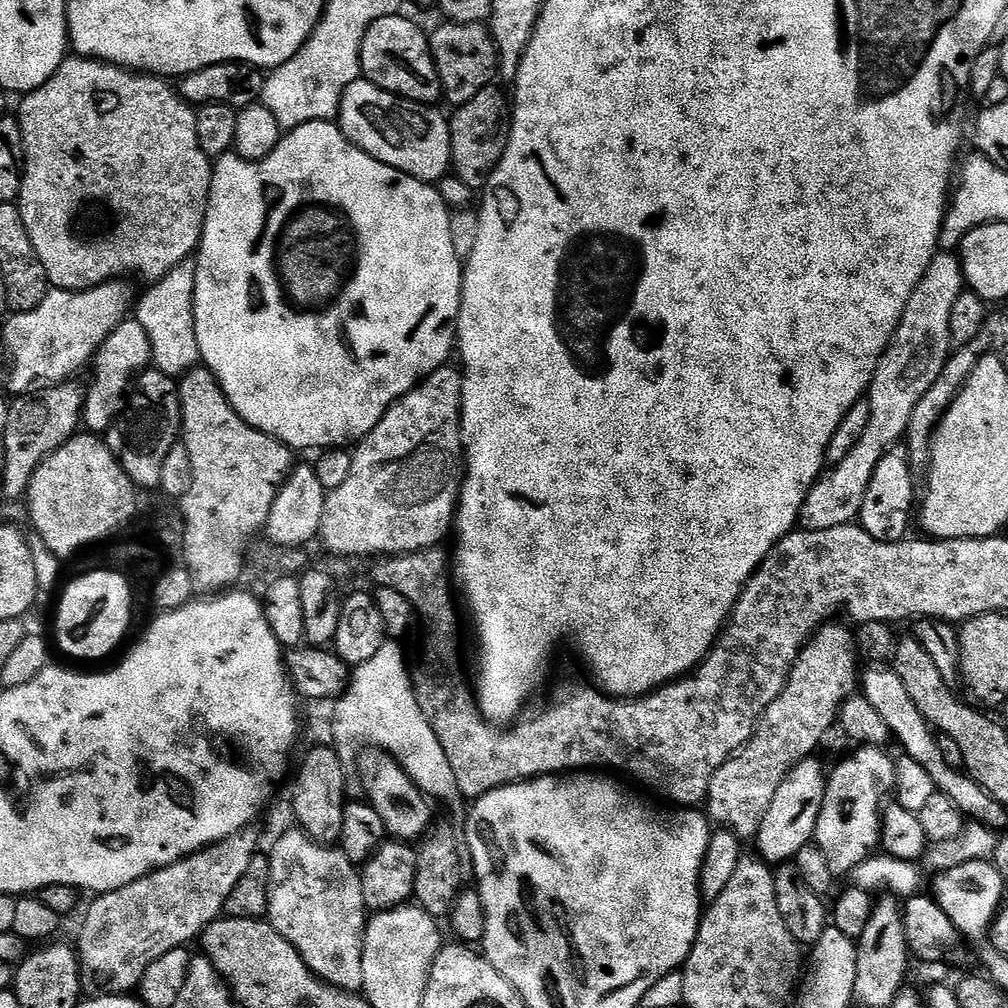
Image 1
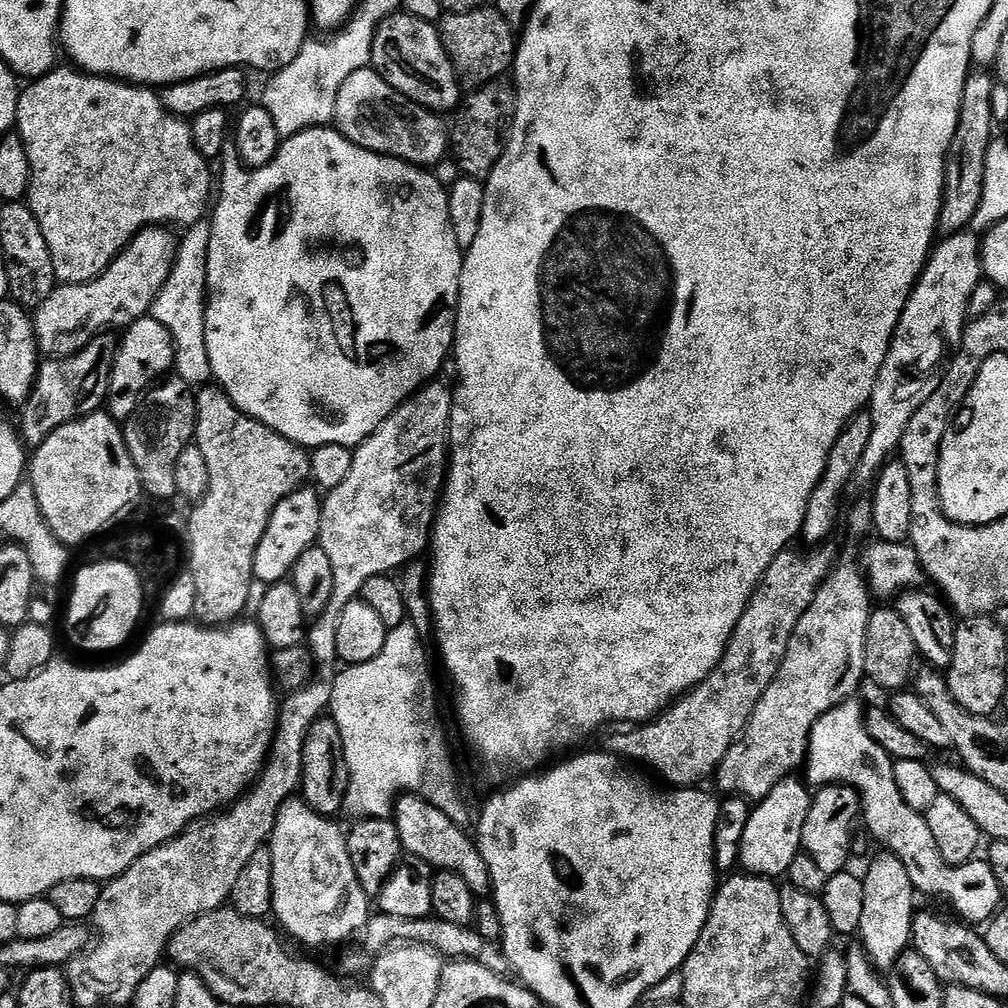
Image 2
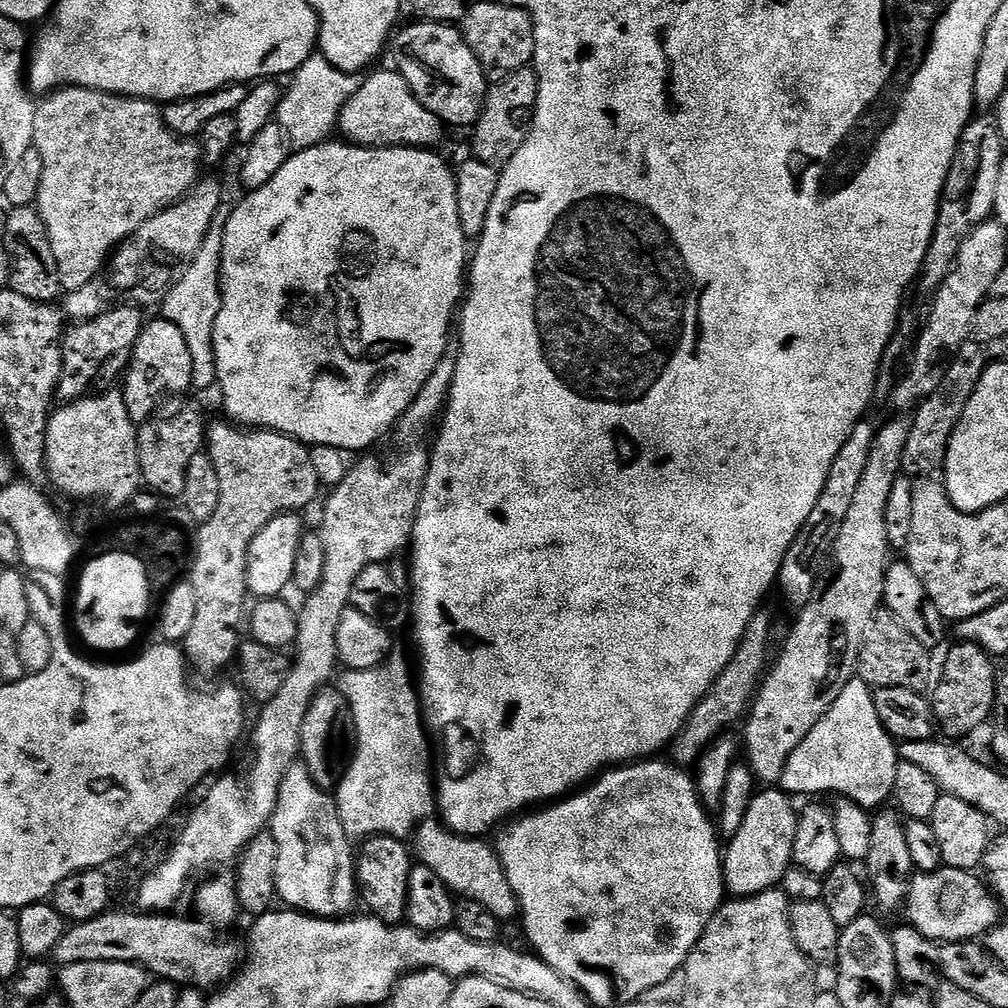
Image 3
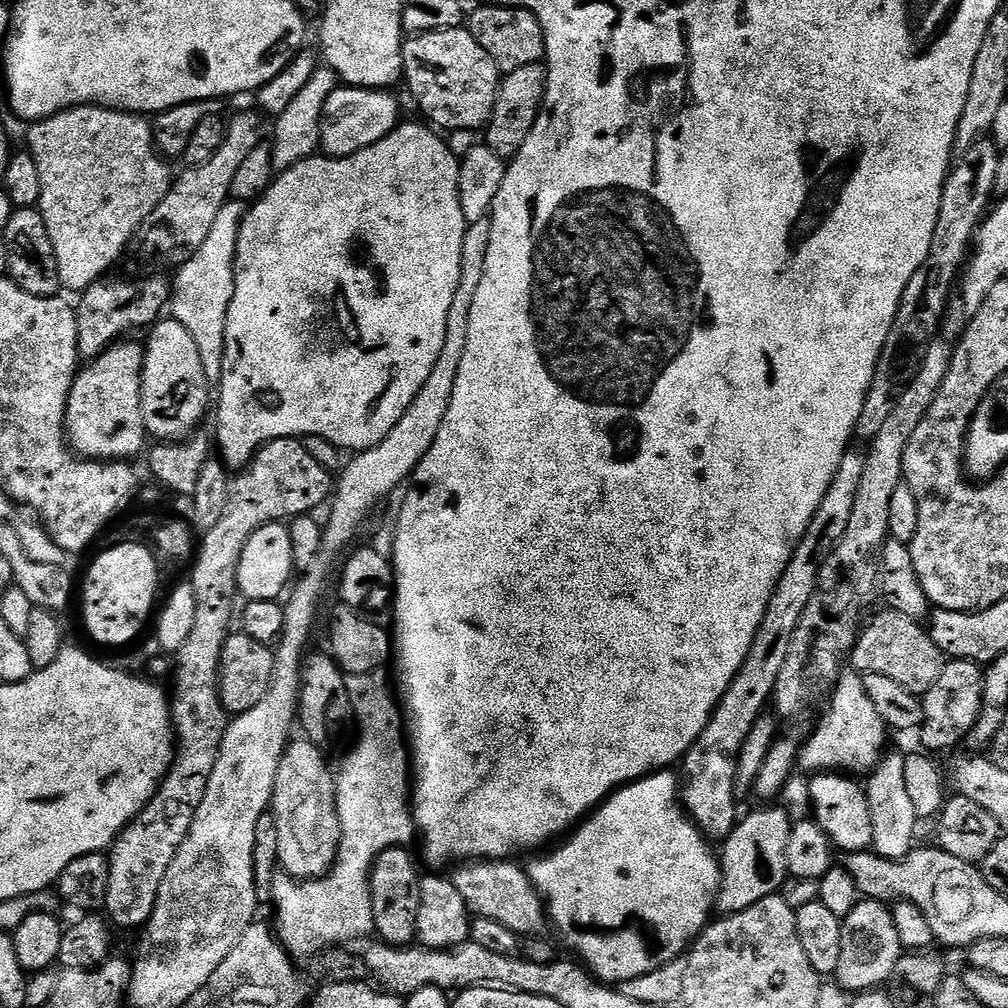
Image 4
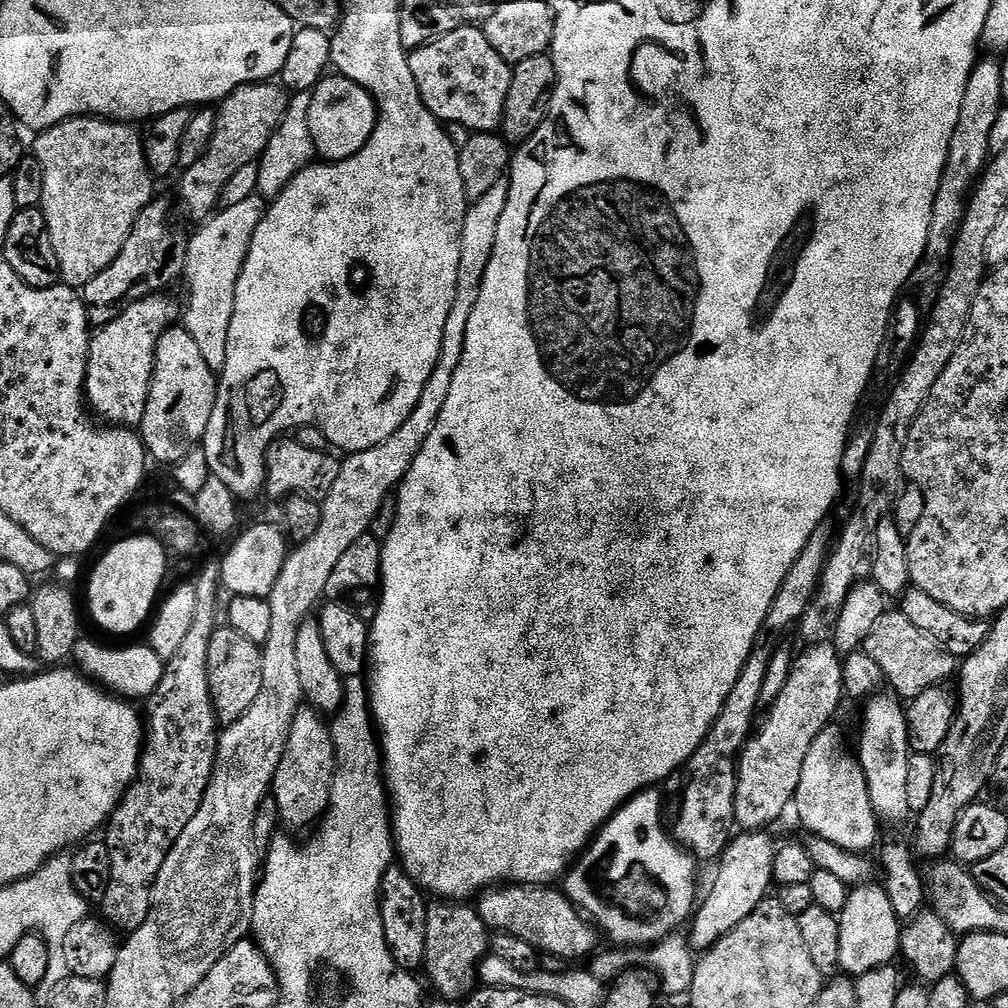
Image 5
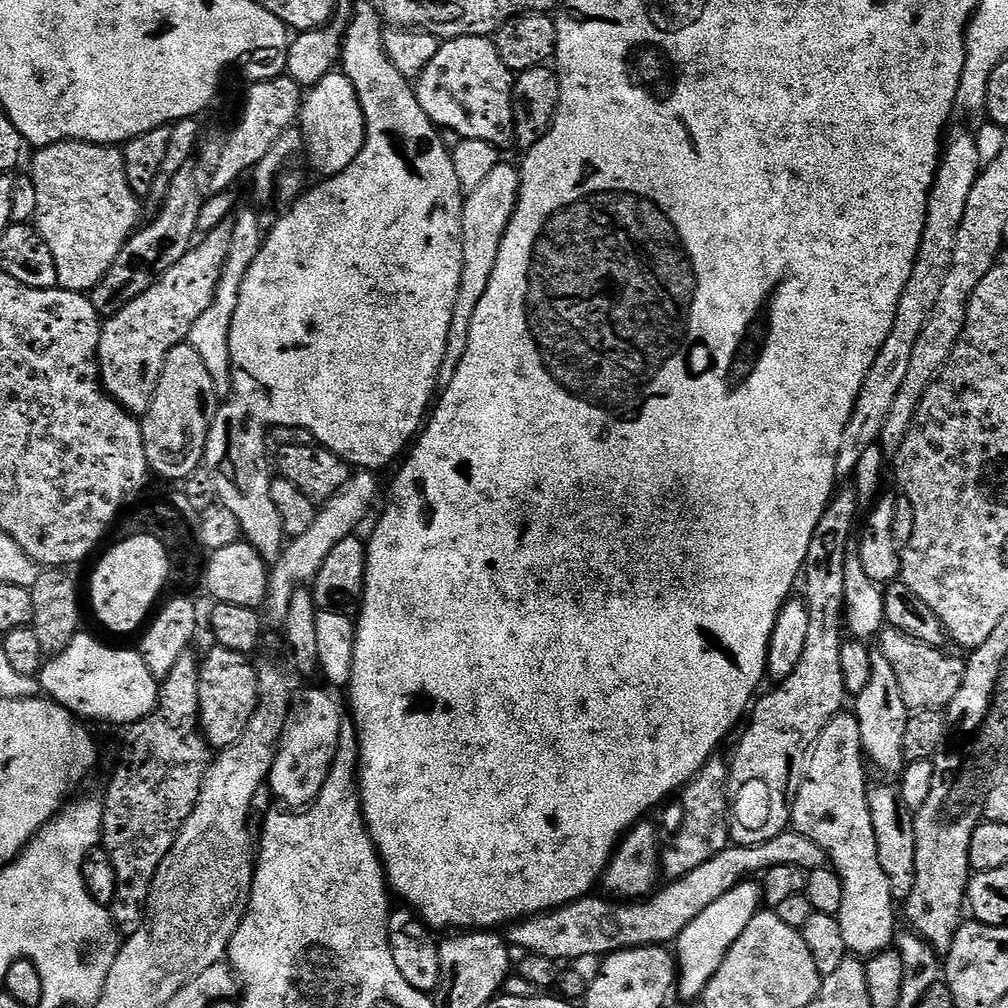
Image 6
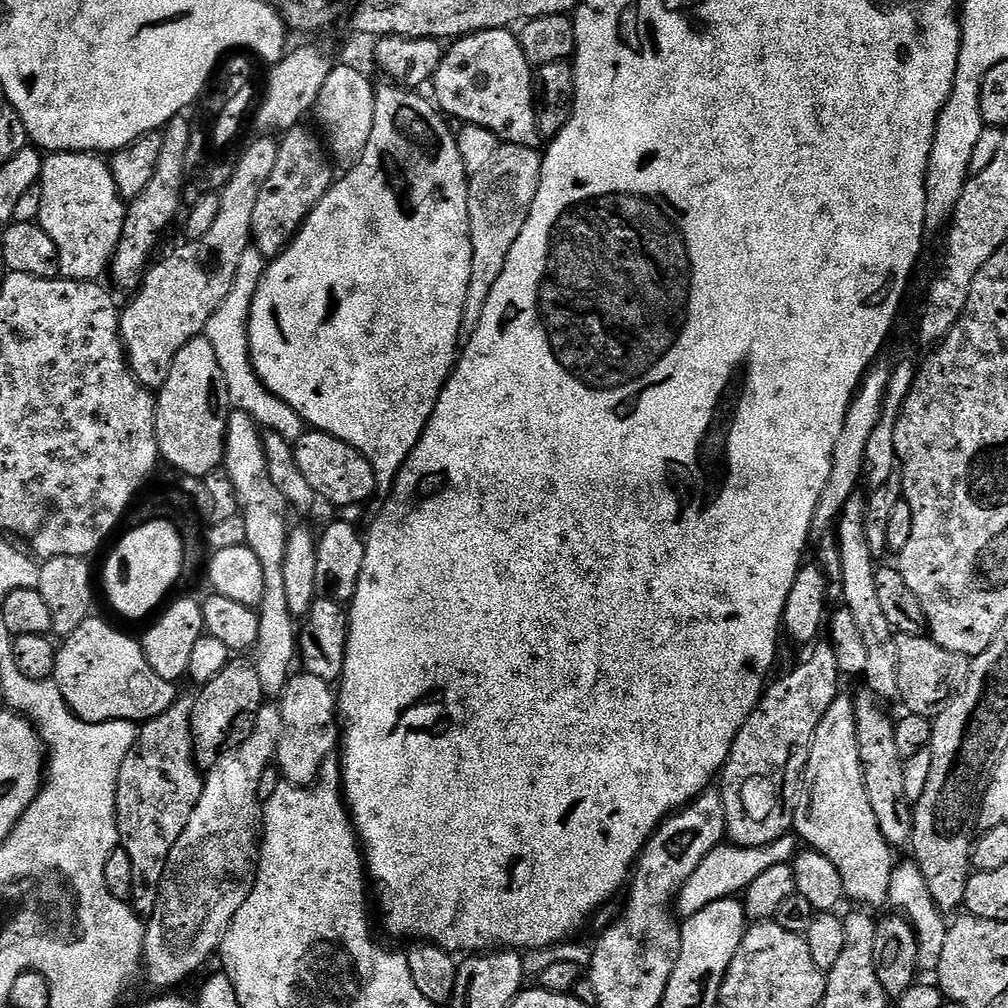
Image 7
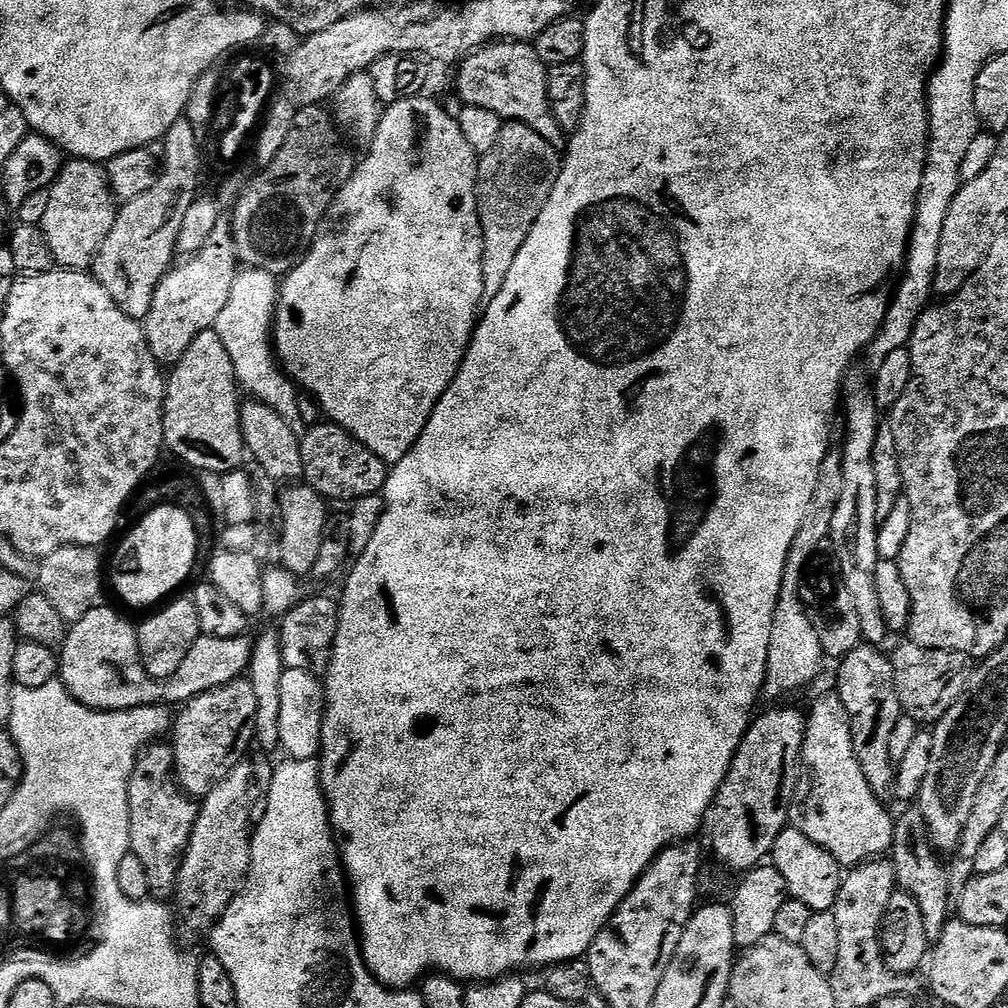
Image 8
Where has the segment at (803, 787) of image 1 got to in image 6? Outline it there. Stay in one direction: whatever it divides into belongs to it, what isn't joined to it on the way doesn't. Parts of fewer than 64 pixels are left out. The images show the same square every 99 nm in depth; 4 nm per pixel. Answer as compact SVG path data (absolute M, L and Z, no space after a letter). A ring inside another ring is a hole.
M755 879L743 880L730 894L722 894L718 902L713 902L707 910L702 910L686 930L682 930L675 951L678 955L678 996L684 1000L699 1001L703 997L706 986L710 986L710 978L718 974L718 966L730 954L730 946L738 942L742 930L750 926L750 918L762 908L762 888Z

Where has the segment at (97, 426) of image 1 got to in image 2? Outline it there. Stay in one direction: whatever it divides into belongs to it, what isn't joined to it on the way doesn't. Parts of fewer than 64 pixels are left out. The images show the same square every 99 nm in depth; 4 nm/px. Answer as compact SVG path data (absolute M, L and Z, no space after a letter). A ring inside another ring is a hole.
M150 314L134 322L123 336L118 344L106 401L108 415L113 416L118 422L128 419L144 393L161 378L167 377L173 371L176 362L176 343L172 340L170 330L166 330L166 326L162 326L162 322L158 322Z

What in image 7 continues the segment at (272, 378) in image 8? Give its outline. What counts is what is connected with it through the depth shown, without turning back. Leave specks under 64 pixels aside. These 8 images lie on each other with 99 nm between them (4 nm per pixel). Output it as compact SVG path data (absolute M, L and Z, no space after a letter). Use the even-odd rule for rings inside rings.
M249 246L242 254L242 262L238 262L238 274L234 278L234 286L230 286L230 294L214 310L206 329L206 338L210 346L214 346L214 354L218 354L218 366L222 366L222 378L228 387L228 403L237 412L244 412L261 429L282 434L282 438L295 441L302 438L306 430L304 419L298 415L282 398L278 398L258 377L252 365L250 346L248 345L248 319L250 306L254 302L254 294L258 290L260 280L264 277L266 258L255 246Z

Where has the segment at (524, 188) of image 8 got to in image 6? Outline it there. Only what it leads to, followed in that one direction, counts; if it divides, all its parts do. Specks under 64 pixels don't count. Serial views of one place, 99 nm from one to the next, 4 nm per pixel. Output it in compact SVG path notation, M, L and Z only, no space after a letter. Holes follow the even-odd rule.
M502 162L490 170L490 174L478 186L478 190L467 193L464 202L464 265L462 266L462 286L458 290L458 302L454 306L454 318L450 322L450 338L446 348L446 358L442 362L440 384L445 385L454 378L454 370L458 370L458 362L462 362L462 354L466 354L466 346L470 342L470 326L474 322L474 310L478 310L478 302L482 302L482 294L486 294L486 286L490 286L490 274L494 274L494 266L498 262L498 250L502 246L502 238L510 226L520 202L522 172L508 162Z

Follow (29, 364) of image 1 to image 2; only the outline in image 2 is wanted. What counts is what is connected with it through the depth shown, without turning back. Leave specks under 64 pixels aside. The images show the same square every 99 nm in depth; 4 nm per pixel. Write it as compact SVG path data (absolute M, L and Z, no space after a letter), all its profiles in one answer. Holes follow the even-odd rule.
M157 226L155 228L145 228L139 234L132 239L132 241L120 251L119 256L116 257L110 267L107 268L104 273L97 280L91 280L85 284L60 284L50 294L50 298L46 298L46 302L42 307L35 309L34 323L36 326L36 343L40 346L40 351L45 357L48 358L67 358L69 356L76 355L77 352L81 352L90 341L96 339L98 336L103 336L109 330L116 330L112 328L120 328L119 330L127 330L134 322L138 322L146 315L149 315L152 310L152 303L158 298L158 294L168 285L168 279L172 277L172 270L176 266L176 257L178 255L178 236L175 236L175 231L169 230L164 226Z

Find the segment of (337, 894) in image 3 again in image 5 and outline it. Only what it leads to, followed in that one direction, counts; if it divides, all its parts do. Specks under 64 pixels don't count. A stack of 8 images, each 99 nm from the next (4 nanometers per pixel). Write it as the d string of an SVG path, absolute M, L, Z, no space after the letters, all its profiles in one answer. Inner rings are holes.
M301 706L298 714L294 714L286 754L282 754L282 762L274 774L270 789L270 795L278 802L280 823L285 829L308 828L312 823L313 827L323 817L328 810L335 773L336 747L329 721L317 709Z

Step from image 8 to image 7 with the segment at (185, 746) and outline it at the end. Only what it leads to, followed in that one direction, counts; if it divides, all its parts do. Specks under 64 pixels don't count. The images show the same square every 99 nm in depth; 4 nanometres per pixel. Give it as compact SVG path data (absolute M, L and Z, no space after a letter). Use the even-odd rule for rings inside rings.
M248 658L229 659L218 678L203 685L199 692L200 697L197 695L192 705L192 755L201 769L207 770L220 761L221 754L233 742L241 744L250 738L266 697L256 665Z

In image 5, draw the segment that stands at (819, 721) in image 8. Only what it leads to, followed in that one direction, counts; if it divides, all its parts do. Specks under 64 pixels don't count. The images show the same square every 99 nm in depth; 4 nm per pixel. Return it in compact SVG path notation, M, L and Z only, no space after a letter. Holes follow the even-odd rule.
M836 727L824 728L822 734L814 738L810 754L806 754L806 762L802 762L794 812L800 815L805 833L826 838L826 842L834 842L834 846L842 846L842 850L868 854L872 847L877 847L876 812L872 809L860 761L853 749L852 752L848 749L843 730ZM869 882L853 887L848 893L846 906L838 913L838 919L842 934L841 973L855 978L870 970L887 968L895 961L892 959L900 956L902 921L894 914L894 906L890 906L890 898L879 883Z

